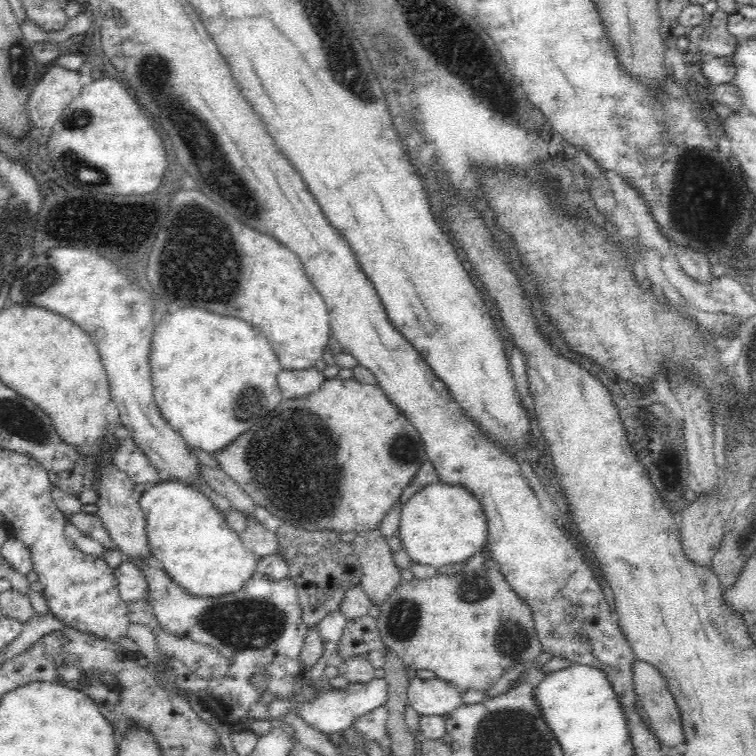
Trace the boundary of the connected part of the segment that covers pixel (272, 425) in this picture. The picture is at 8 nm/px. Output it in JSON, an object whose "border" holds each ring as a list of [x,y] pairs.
{"border":[[[354,377],[325,379],[322,386],[304,398],[284,399],[270,412],[258,432],[252,436],[244,432],[228,449],[217,454],[221,468],[249,494],[256,504],[265,507],[279,520],[305,528],[333,528],[345,531],[368,530],[379,526],[396,501],[404,486],[410,482],[426,460],[425,446],[420,431],[383,389]]]}

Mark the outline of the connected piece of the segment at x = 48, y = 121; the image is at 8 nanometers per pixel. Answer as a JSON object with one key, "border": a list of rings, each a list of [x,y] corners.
{"border":[[[54,62],[45,65],[27,98],[31,121],[38,127],[52,130],[63,110],[81,94],[86,81],[79,71]]]}

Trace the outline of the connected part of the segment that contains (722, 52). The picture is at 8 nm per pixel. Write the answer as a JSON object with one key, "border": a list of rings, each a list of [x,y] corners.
{"border":[[[717,9],[711,15],[706,15],[698,26],[690,27],[686,33],[690,45],[694,45],[704,56],[732,56],[738,39],[733,37],[727,29],[727,14]]]}

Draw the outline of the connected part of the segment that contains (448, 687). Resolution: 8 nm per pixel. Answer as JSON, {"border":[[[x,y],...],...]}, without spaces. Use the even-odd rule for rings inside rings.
{"border":[[[414,677],[408,687],[409,705],[420,716],[449,714],[454,712],[462,701],[461,690],[446,680],[420,679]]]}

